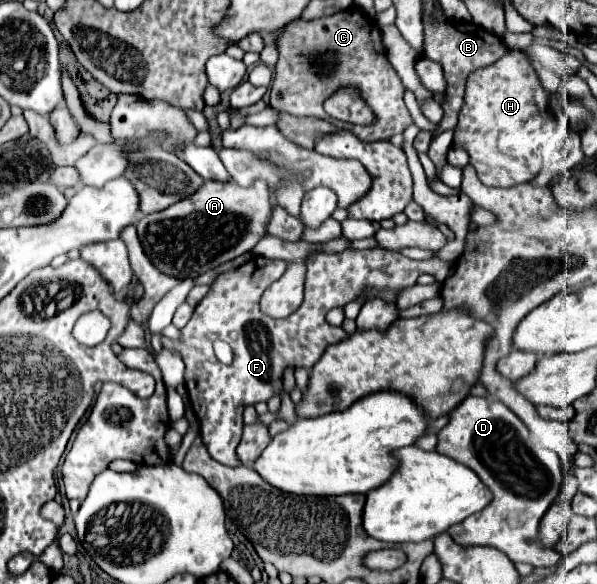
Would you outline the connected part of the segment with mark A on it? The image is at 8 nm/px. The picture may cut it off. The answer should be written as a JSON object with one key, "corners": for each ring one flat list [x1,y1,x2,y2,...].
{"corners":[[208,180,190,198,184,198,162,212,144,216,136,228,146,256,158,270,176,278,188,278,200,276,250,252,266,236,272,210,274,206,266,182,254,182,254,186,240,188,232,180]]}

